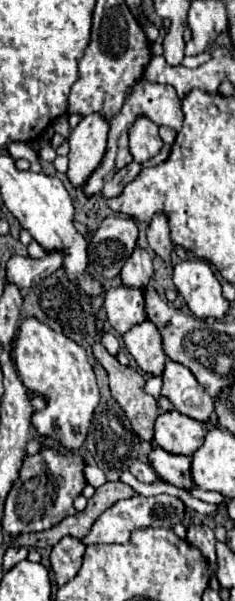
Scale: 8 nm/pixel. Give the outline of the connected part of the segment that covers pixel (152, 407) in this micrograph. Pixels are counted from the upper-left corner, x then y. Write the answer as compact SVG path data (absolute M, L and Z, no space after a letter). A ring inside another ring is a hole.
M101 343L93 345L93 355L101 363L101 367L107 371L111 395L125 411L133 431L141 439L151 441L153 423L159 413L157 413L157 401L143 391L143 385L145 385L143 375L139 375L131 367L121 365L113 355L107 353L107 349Z

